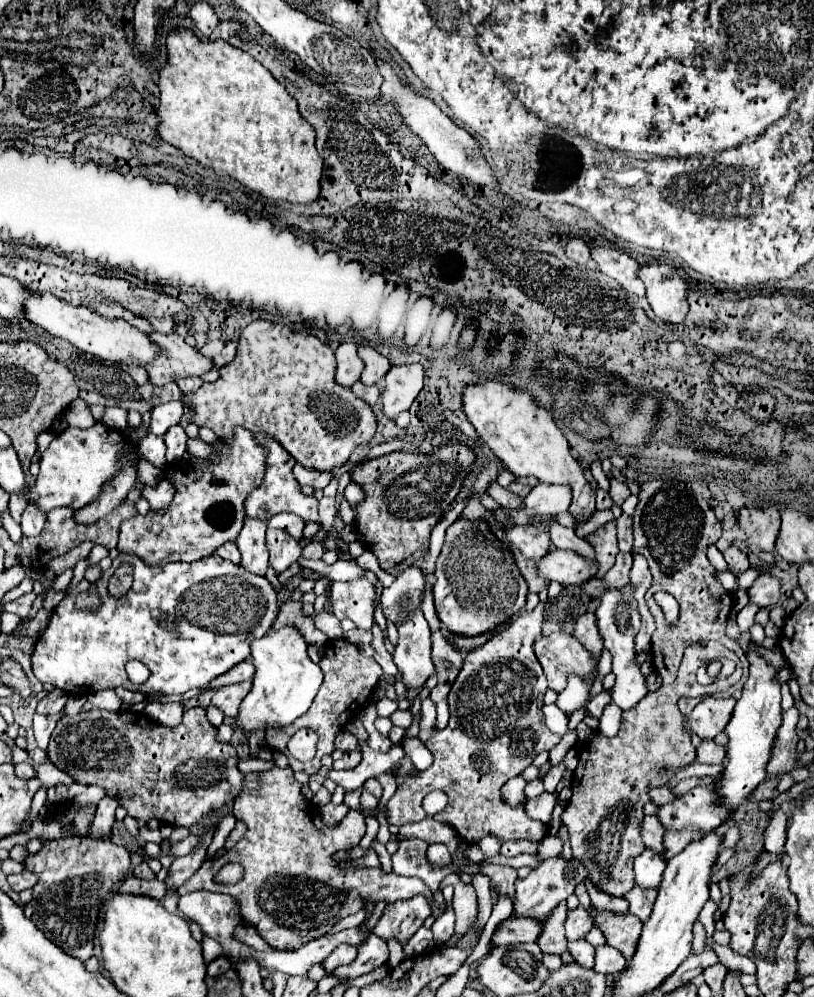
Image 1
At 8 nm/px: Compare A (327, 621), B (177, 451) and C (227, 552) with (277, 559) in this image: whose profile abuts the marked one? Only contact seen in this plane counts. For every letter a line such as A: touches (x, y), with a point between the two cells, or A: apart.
A: apart
B: apart
C: apart

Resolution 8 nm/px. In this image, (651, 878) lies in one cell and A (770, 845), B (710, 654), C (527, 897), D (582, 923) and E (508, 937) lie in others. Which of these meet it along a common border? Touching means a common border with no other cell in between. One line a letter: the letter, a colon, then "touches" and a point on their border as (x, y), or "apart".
A: apart
B: touches (633, 863)
C: apart
D: apart
E: apart

